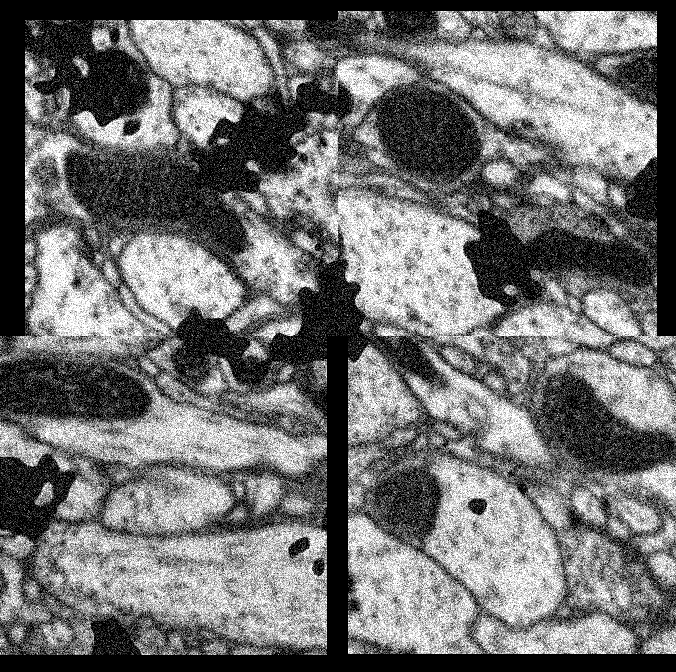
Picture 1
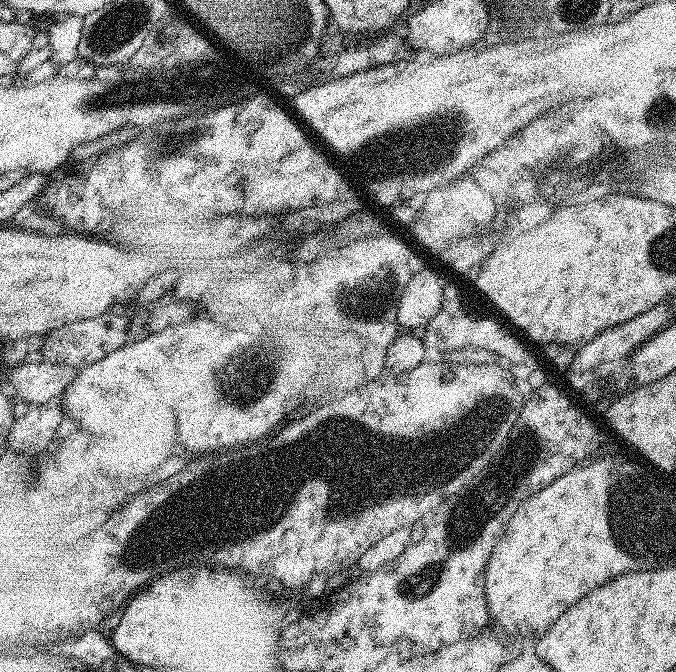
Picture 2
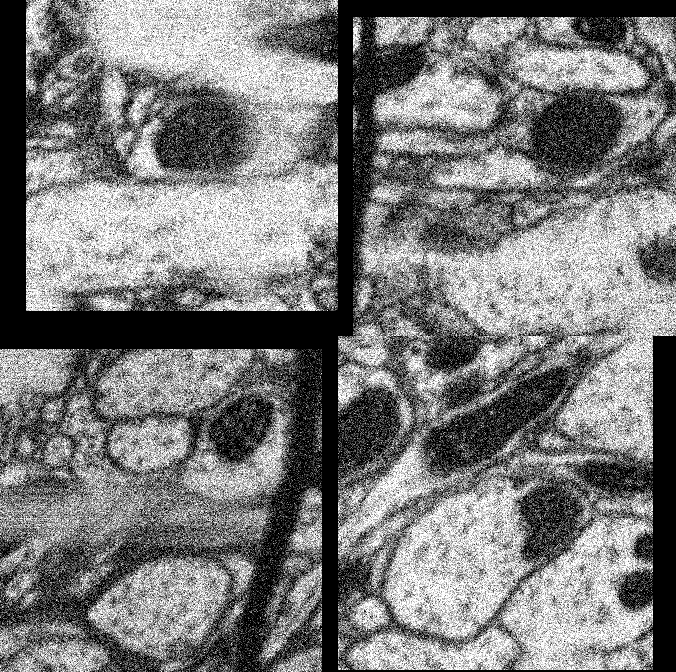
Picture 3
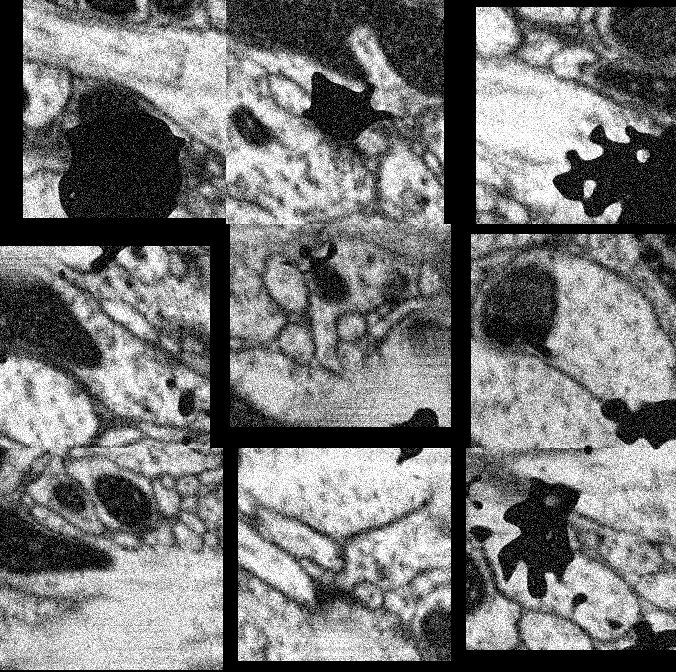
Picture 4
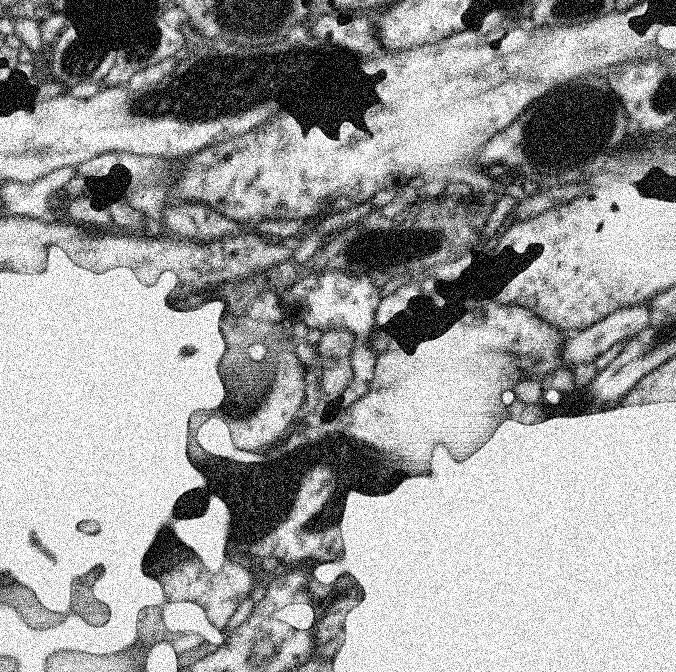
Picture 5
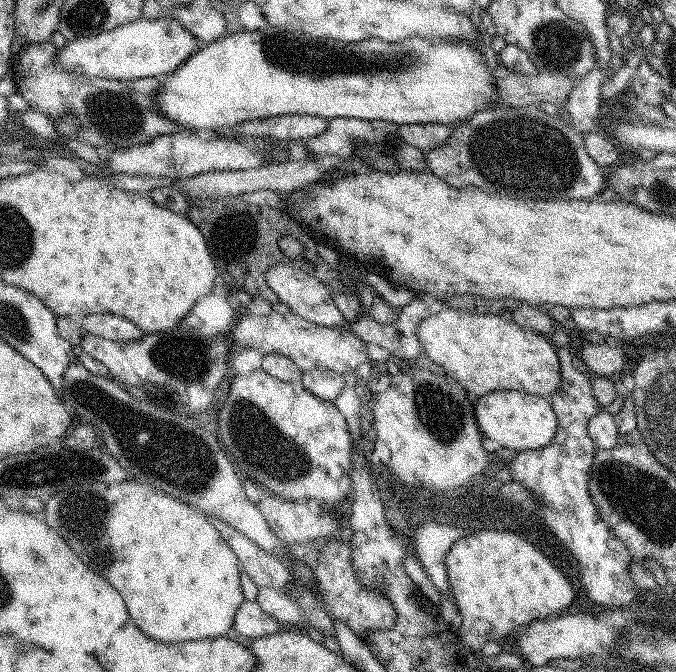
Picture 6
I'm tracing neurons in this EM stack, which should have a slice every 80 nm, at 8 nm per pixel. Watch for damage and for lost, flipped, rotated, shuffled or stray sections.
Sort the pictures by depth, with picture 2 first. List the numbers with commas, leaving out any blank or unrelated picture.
2, 4, 5, 1, 3, 6

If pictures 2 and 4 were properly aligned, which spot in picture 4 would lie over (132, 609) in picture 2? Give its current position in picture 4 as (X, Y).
(79, 399)

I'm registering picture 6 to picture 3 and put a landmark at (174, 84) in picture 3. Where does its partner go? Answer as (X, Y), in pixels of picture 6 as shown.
(552, 108)

